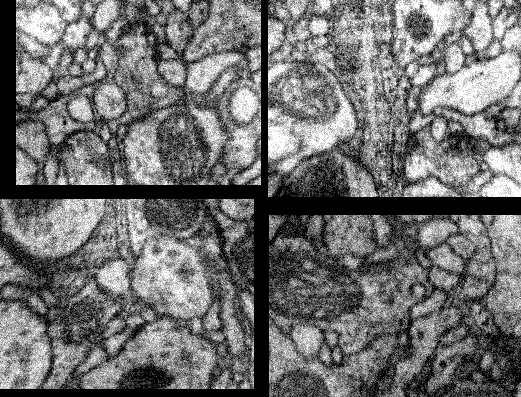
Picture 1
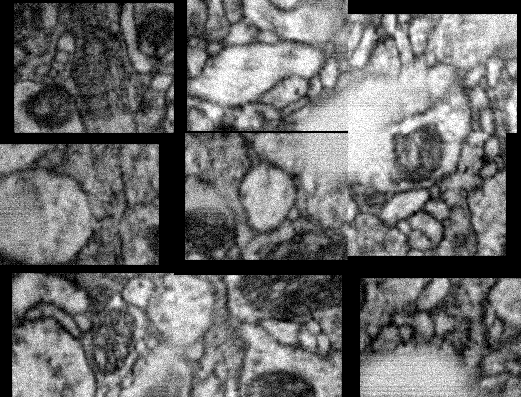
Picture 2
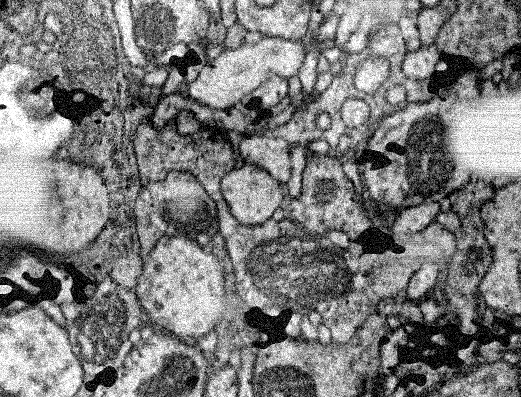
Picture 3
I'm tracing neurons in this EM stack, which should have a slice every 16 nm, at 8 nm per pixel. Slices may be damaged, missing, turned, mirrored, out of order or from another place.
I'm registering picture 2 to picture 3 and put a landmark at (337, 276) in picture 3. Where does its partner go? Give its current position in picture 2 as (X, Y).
(334, 285)

